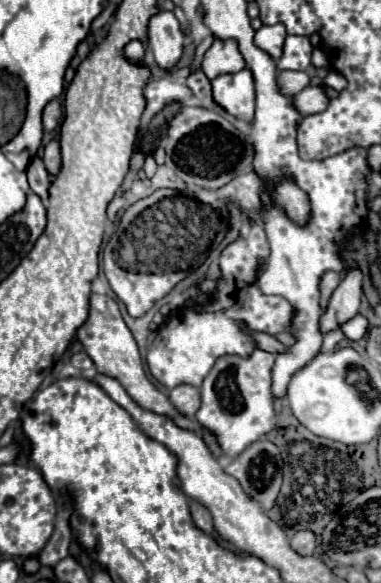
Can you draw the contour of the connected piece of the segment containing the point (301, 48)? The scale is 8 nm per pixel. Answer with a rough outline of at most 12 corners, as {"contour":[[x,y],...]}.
{"contour":[[286,37],[278,69],[306,71],[312,45],[306,37]]}

